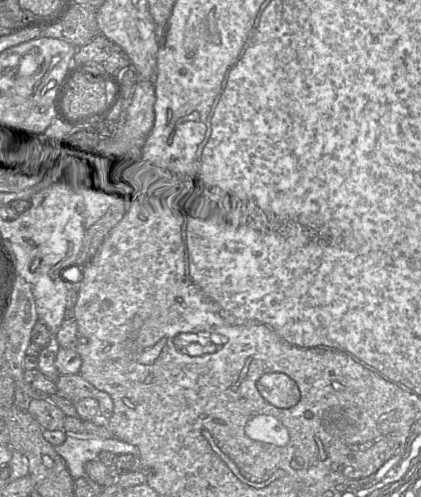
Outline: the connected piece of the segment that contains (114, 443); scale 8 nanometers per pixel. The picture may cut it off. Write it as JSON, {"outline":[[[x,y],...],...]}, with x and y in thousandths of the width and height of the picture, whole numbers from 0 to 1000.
{"outline":[[[159,875],[154,887],[128,897],[131,907],[154,928],[173,966],[204,958],[202,936],[226,926],[240,907],[278,913],[330,918],[328,903],[273,879],[266,881],[188,881]]]}

